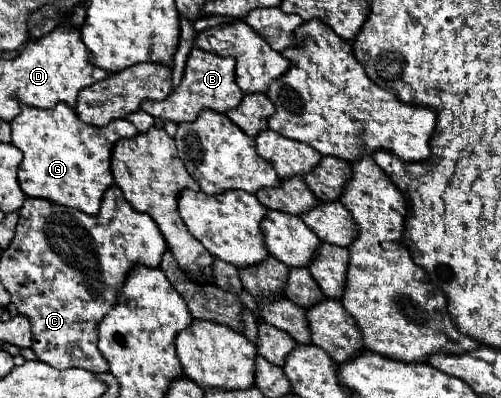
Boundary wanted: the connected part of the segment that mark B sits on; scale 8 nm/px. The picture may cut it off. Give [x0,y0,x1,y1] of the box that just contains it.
[142,48,244,124]

